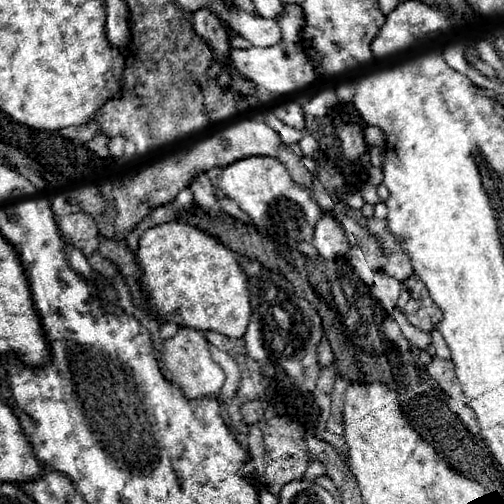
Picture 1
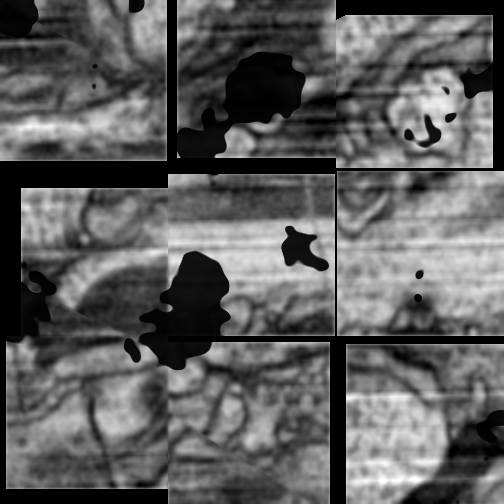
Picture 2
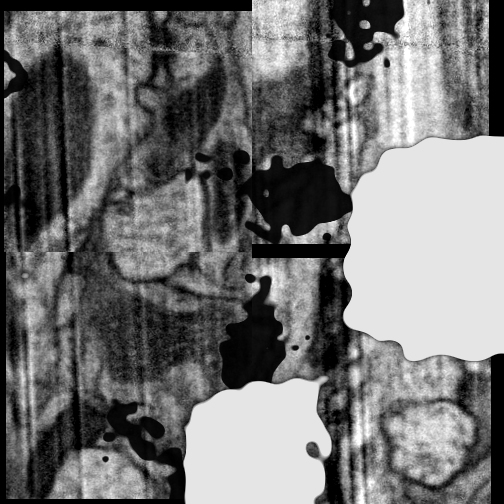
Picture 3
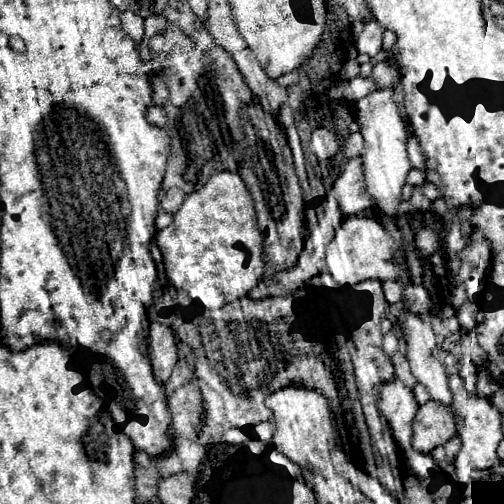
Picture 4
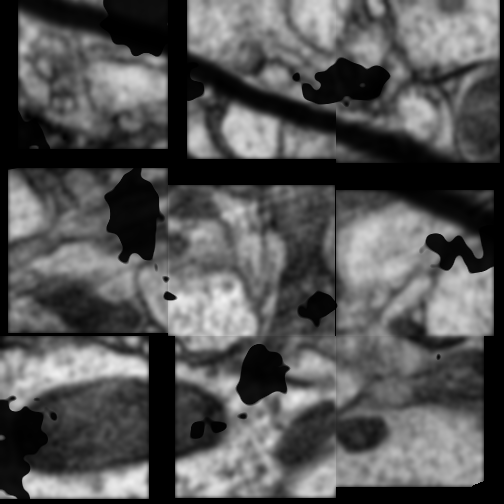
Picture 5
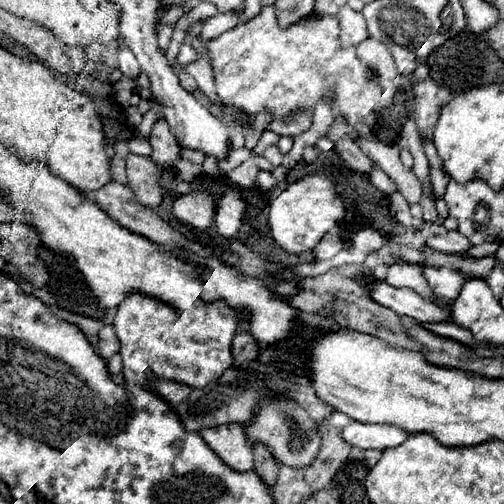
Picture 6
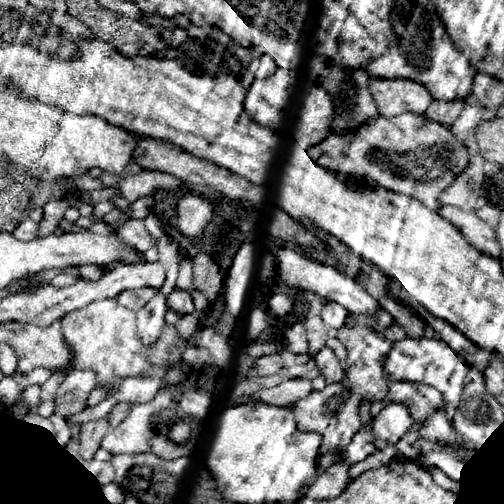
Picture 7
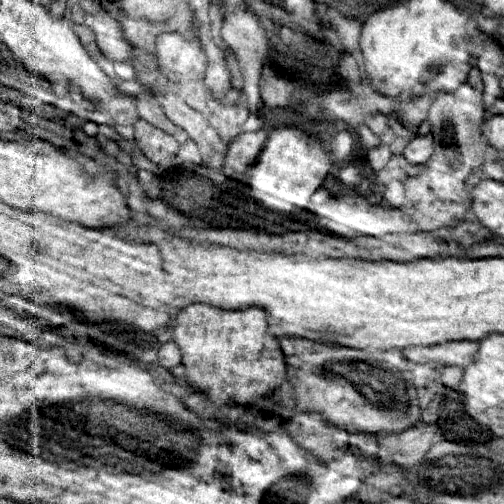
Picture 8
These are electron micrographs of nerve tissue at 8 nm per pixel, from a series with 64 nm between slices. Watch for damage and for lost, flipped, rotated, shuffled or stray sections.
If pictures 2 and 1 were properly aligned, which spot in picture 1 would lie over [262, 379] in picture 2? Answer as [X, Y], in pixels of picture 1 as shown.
[305, 62]

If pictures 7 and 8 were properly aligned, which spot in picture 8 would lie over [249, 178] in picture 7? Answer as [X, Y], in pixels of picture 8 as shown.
[214, 252]

